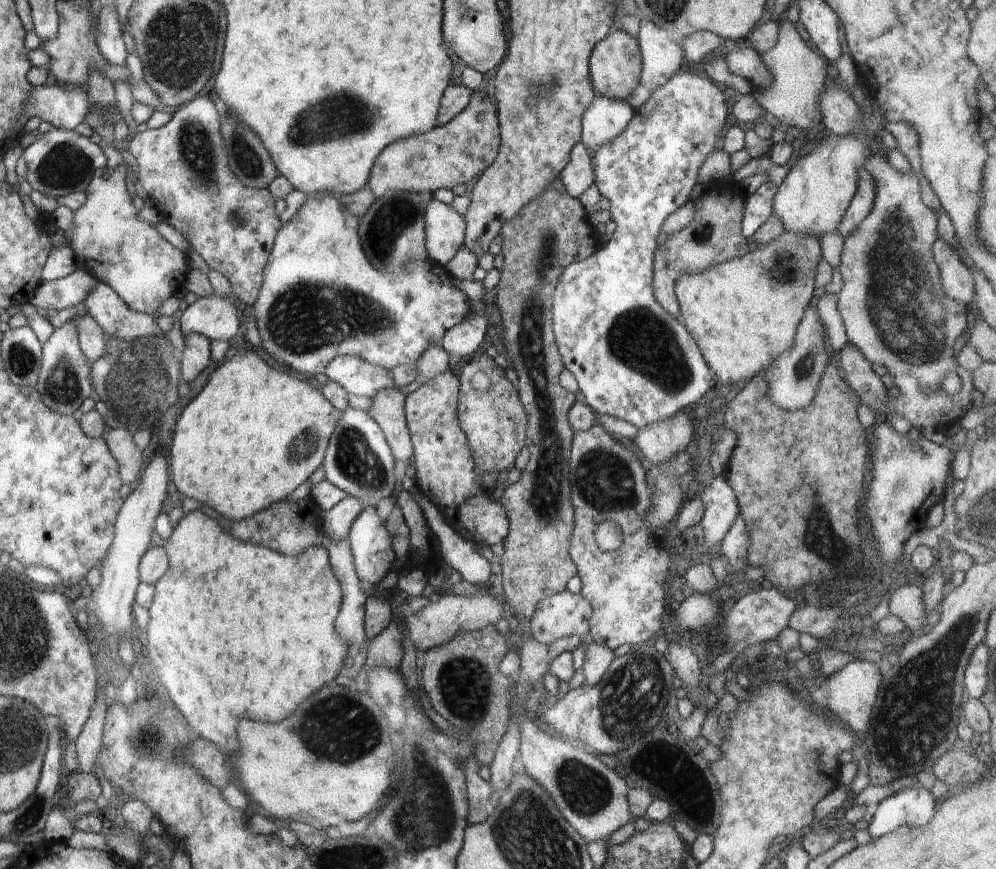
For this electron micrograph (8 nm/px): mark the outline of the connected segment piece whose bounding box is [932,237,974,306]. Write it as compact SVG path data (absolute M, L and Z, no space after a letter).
M937 238L932 245L934 260L940 270L942 290L952 300L968 306L974 300L974 276L957 250L950 248L948 242Z

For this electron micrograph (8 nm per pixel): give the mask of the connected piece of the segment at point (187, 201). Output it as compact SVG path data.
M200 96L194 97L173 110L171 120L162 127L134 134L128 144L128 155L138 170L138 179L151 204L164 215L169 224L182 233L188 244L212 270L228 279L236 298L251 309L259 295L264 268L268 264L268 256L272 252L276 234L282 228L282 222L276 213L275 198L269 189L246 188L232 172L224 140L220 136L221 115L219 103Z

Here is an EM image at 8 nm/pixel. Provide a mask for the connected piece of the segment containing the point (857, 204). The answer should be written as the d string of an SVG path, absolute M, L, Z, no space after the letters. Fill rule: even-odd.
M865 168L858 170L858 188L856 188L856 194L852 197L842 222L838 224L837 231L842 234L842 238L850 235L850 232L854 232L856 227L868 216L868 213L872 210L875 196L876 182L872 180L872 176L868 174Z

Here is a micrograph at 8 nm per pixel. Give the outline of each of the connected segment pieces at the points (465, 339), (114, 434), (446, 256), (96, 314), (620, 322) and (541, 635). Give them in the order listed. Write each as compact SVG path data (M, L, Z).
M470 314L458 326L452 327L444 335L442 348L448 356L475 356L485 340L486 316Z
M109 428L104 439L119 462L119 472L124 484L132 484L142 470L142 452L134 444L132 434L126 428Z
M435 198L425 212L426 252L434 263L448 264L465 241L466 222L451 205Z
M97 281L96 286L88 292L90 294L84 298L87 312L107 336L116 336L122 340L162 336L162 329L154 321L155 316L130 310L108 284Z
M678 72L676 76L672 76L666 84L662 84L660 88L656 88L650 93L650 98L640 106L633 110L634 116L628 122L626 132L622 132L616 140L596 148L596 152L592 153L594 168L594 185L598 188L603 198L608 198L610 202L609 211L611 220L616 222L616 230L610 236L610 240L603 246L599 246L597 251L589 256L586 260L576 261L564 268L564 272L556 284L553 294L552 320L554 336L556 338L557 347L562 356L563 368L566 368L578 382L580 388L580 399L588 404L588 406L596 413L604 416L613 416L618 420L629 422L636 428L646 428L650 424L660 424L662 420L668 420L672 416L676 416L678 412L688 411L690 404L696 403L710 389L711 376L708 372L709 366L706 364L704 357L695 340L690 336L688 330L680 320L672 318L658 304L654 290L652 290L652 277L654 276L654 253L657 242L660 241L660 228L664 224L664 219L668 218L675 210L678 210L691 196L692 189L696 186L698 180L698 171L700 166L704 164L704 160L716 148L716 144L722 141L723 131L725 130L726 118L728 118L728 108L726 106L726 98L724 90L716 86L710 79L696 76L692 72Z
M566 589L564 592L547 597L545 602L538 603L530 622L532 636L545 647L559 638L577 636L583 639L590 632L590 616L592 608L582 593L574 594Z

